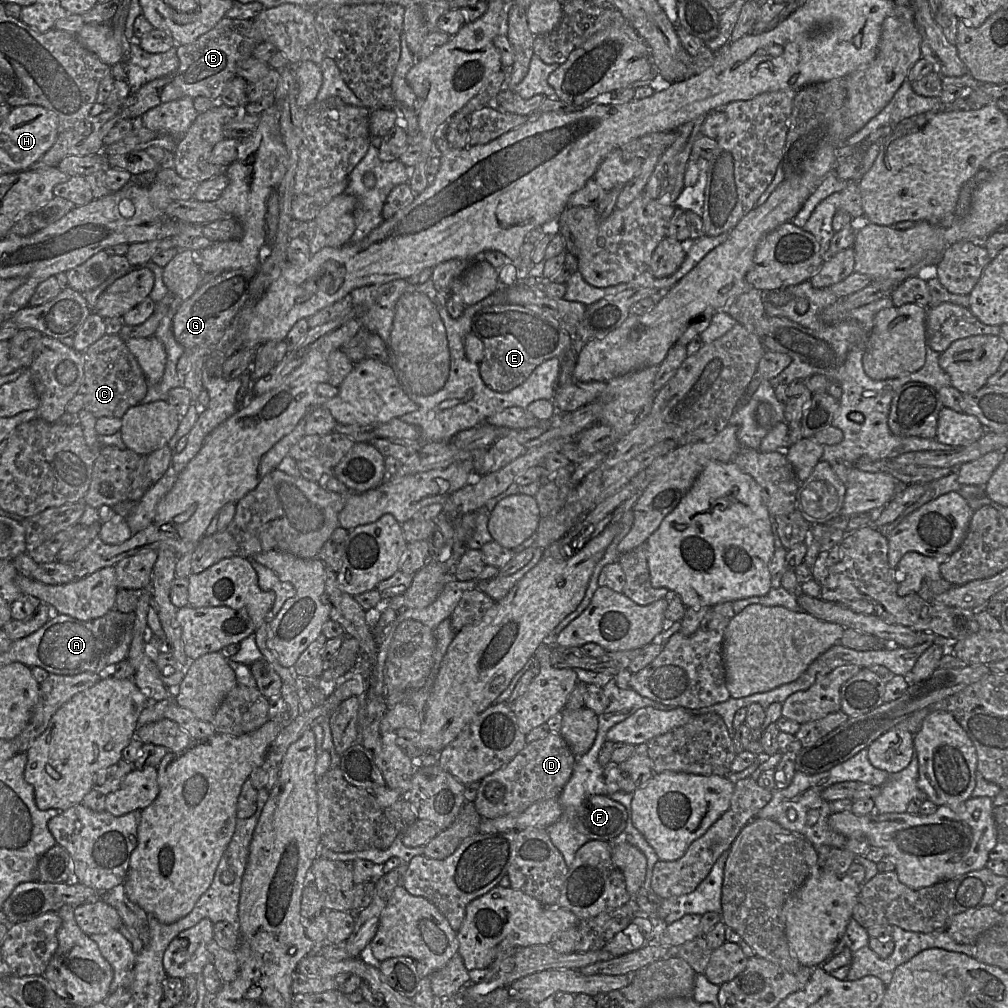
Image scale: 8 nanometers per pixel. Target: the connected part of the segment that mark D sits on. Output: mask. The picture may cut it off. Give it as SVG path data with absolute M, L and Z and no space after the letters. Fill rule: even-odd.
M550 731L546 737L526 744L508 764L482 779L474 801L475 808L482 818L494 819L521 813L540 800L558 798L573 774L575 763L576 757L562 735Z

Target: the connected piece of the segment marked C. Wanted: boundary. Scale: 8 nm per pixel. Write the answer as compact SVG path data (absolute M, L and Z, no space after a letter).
M105 334L83 353L84 376L78 393L83 396L83 409L96 418L122 418L126 411L138 405L148 391L146 377L125 341L119 335Z

